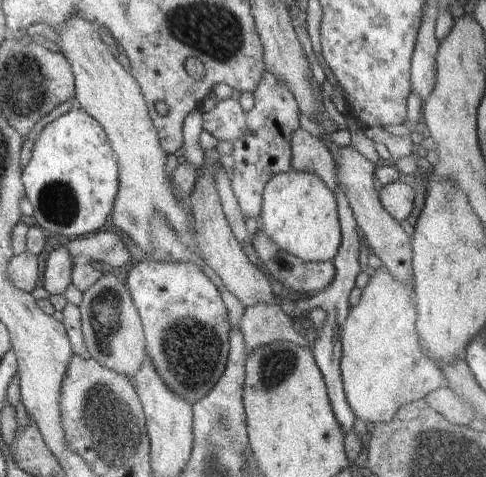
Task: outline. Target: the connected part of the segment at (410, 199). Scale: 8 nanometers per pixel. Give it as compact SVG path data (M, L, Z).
M405 181L383 185L378 194L384 211L398 222L408 219L419 198L415 187Z

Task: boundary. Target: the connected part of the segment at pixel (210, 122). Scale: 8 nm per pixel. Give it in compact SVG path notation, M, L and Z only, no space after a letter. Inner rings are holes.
M233 97L218 101L210 112L202 112L203 128L218 141L234 143L245 134L246 112Z

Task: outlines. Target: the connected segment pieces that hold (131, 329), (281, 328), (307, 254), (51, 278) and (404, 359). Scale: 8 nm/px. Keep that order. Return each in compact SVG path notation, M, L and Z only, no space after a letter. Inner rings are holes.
M107 272L83 295L84 299L79 306L81 334L91 359L128 378L134 376L146 356L145 335L127 283Z
M259 303L246 309L239 332L242 334L247 354L259 347L283 341L292 342L301 348L311 348L307 339L296 331L292 318L276 304Z
M291 169L274 176L263 189L259 227L283 252L304 263L331 262L341 246L335 195L317 175Z
M67 245L56 246L54 251L48 256L46 262L46 272L44 272L45 288L51 294L63 294L71 284L73 263Z
M382 266L376 270L374 276L370 277L367 286L362 289L360 302L349 309L348 317L342 324L341 348L343 354L339 368L343 388L353 414L361 418L369 428L374 423L391 422L400 406L425 399L430 392L448 387L448 382L441 370L422 353L417 342L416 318L414 286L398 281Z

